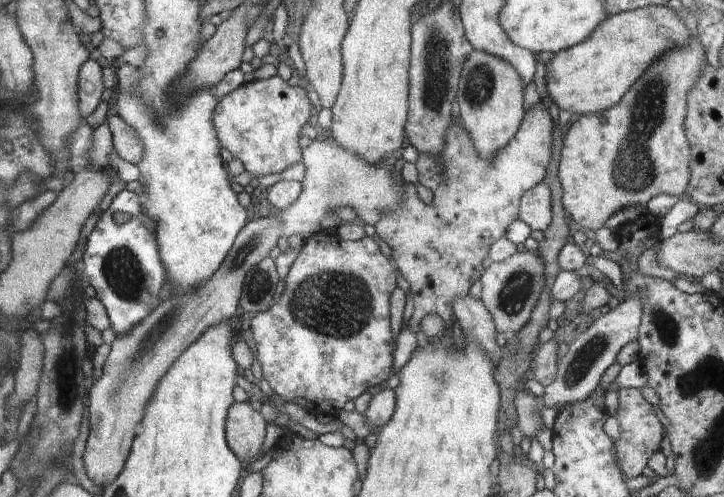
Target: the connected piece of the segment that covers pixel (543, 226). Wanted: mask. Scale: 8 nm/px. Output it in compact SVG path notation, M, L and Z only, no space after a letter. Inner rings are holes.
M545 182L525 192L521 199L519 218L524 220L531 230L544 232L550 226L551 190Z

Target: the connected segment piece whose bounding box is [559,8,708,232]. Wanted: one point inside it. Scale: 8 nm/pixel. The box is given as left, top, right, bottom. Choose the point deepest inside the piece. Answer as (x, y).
(624, 156)

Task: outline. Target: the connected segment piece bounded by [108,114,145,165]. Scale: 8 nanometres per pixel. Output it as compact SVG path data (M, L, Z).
M113 115L108 119L108 126L114 136L114 147L120 156L128 162L137 164L145 155L143 144L138 134L119 116Z

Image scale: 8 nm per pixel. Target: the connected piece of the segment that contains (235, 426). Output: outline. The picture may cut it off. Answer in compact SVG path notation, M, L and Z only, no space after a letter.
M248 403L233 404L228 412L227 436L229 447L234 454L244 462L251 463L261 456L262 445L264 444L264 434L266 434L266 421L260 411L256 412L250 408Z

